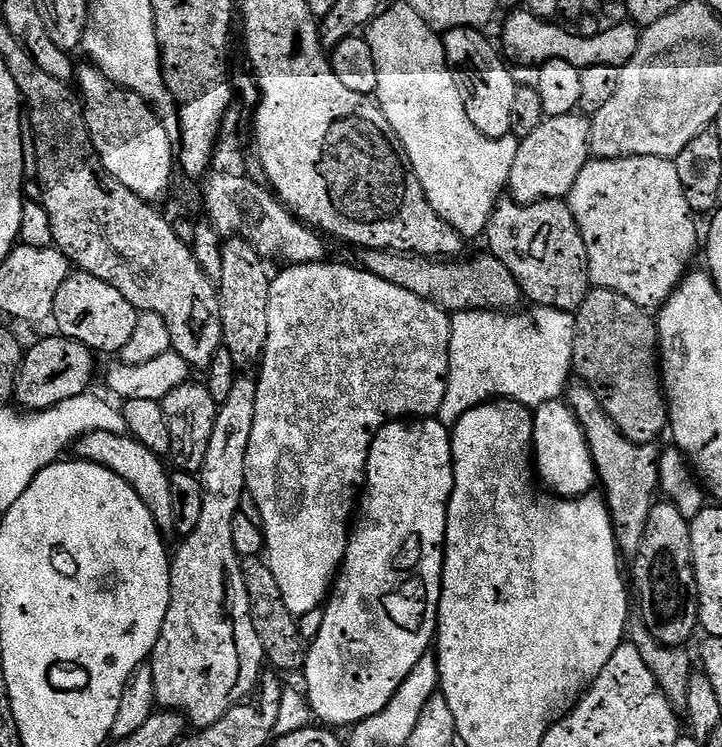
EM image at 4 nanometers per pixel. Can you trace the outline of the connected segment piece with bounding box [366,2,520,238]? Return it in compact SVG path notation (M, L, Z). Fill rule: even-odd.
M397 2L393 8L367 25L366 39L378 66L375 99L386 114L390 126L398 134L408 160L412 163L414 174L418 182L422 182L422 190L430 206L434 206L439 216L450 226L454 226L454 230L461 236L471 238L479 232L481 235L488 227L492 211L505 195L520 140L491 140L476 129L474 122L470 122L464 95L460 93L460 81L448 65L444 53L441 33L431 28L407 2Z

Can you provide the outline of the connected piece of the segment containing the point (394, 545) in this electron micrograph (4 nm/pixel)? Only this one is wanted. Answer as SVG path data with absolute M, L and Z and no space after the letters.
M439 418L394 420L385 424L383 428L379 428L373 435L372 445L368 451L368 479L362 489L362 499L358 504L358 519L351 525L348 549L334 581L334 587L331 589L330 599L323 605L322 630L318 630L318 638L314 638L307 645L308 657L305 658L302 669L304 684L308 687L306 697L311 708L311 715L321 725L331 726L336 730L344 727L347 729L349 726L362 723L371 716L378 715L394 698L395 692L409 677L419 659L428 654L433 647L436 639L436 615L440 609L440 579L444 576L444 539L448 521L448 503L452 497L453 486L452 433L449 425L442 423Z

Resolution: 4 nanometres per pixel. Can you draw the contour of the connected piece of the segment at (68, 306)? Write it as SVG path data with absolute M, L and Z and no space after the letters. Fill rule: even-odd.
M79 270L69 271L66 282L58 286L58 298L54 298L52 320L56 324L55 331L61 336L77 340L92 349L93 353L112 352L119 354L130 342L134 334L138 313L114 286L102 282L102 278L94 278L94 274L86 274Z

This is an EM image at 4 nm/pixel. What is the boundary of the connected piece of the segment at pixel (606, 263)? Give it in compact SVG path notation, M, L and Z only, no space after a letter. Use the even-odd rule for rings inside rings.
M619 156L616 160L589 159L588 164L578 174L578 182L568 192L566 197L570 210L578 222L578 230L582 234L582 242L586 242L588 251L588 269L593 285L598 288L609 288L624 294L630 298L635 306L640 306L647 310L659 310L670 297L678 285L684 281L693 267L692 259L696 256L696 220L697 217L690 210L690 202L686 202L682 182L678 179L675 159L667 156Z

